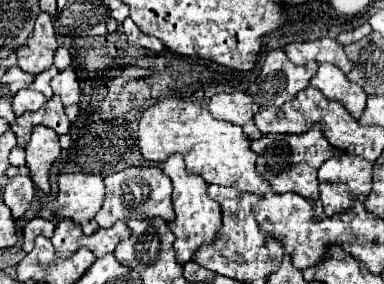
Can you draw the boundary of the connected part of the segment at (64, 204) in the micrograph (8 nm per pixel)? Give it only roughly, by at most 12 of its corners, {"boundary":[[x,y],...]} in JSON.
{"boundary":[[59,174],[59,194],[39,210],[53,222],[71,218],[85,234],[99,230],[101,174]]}

